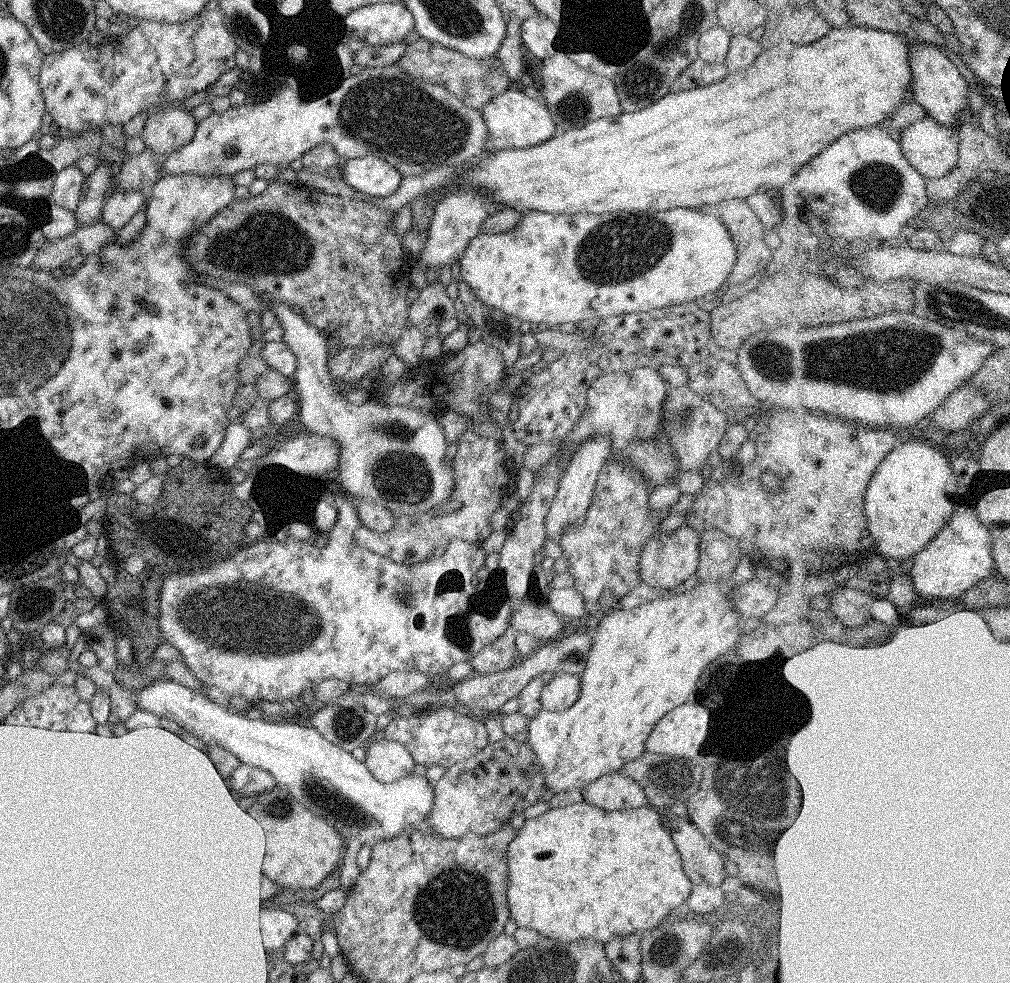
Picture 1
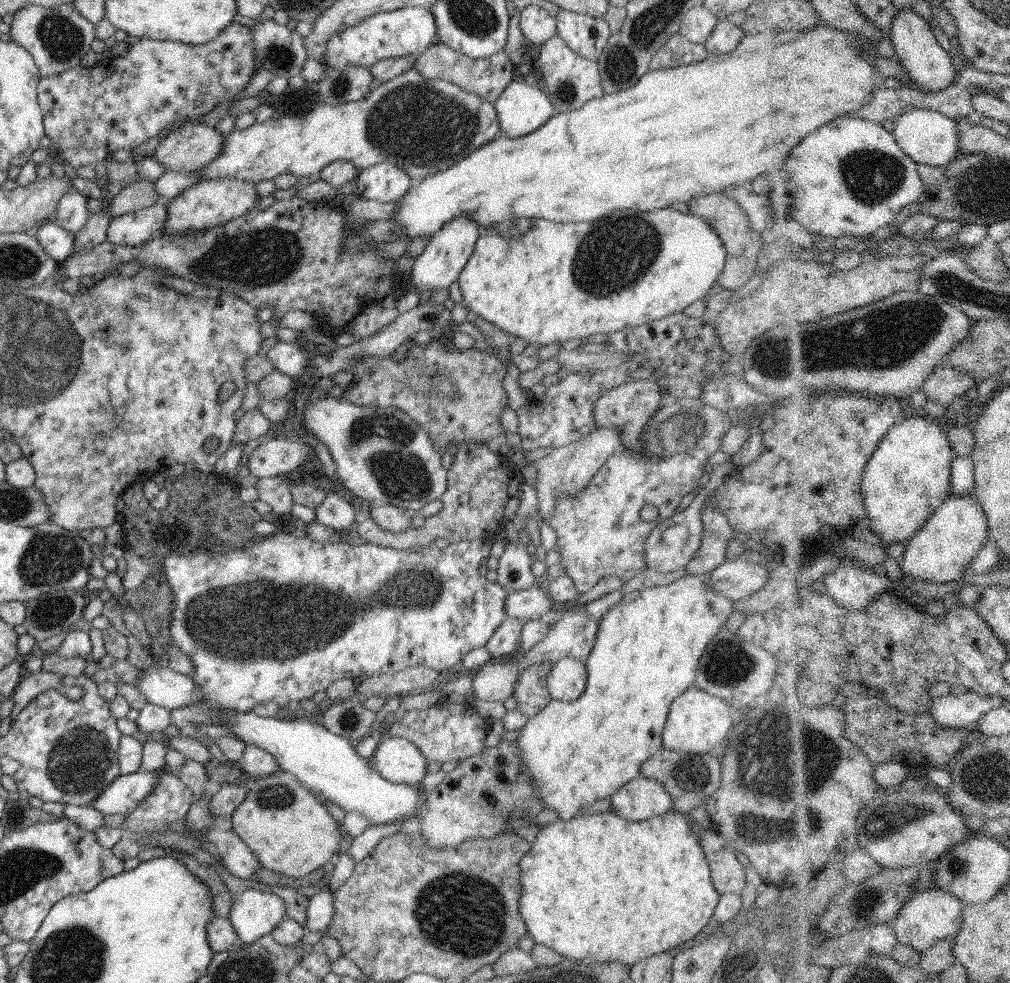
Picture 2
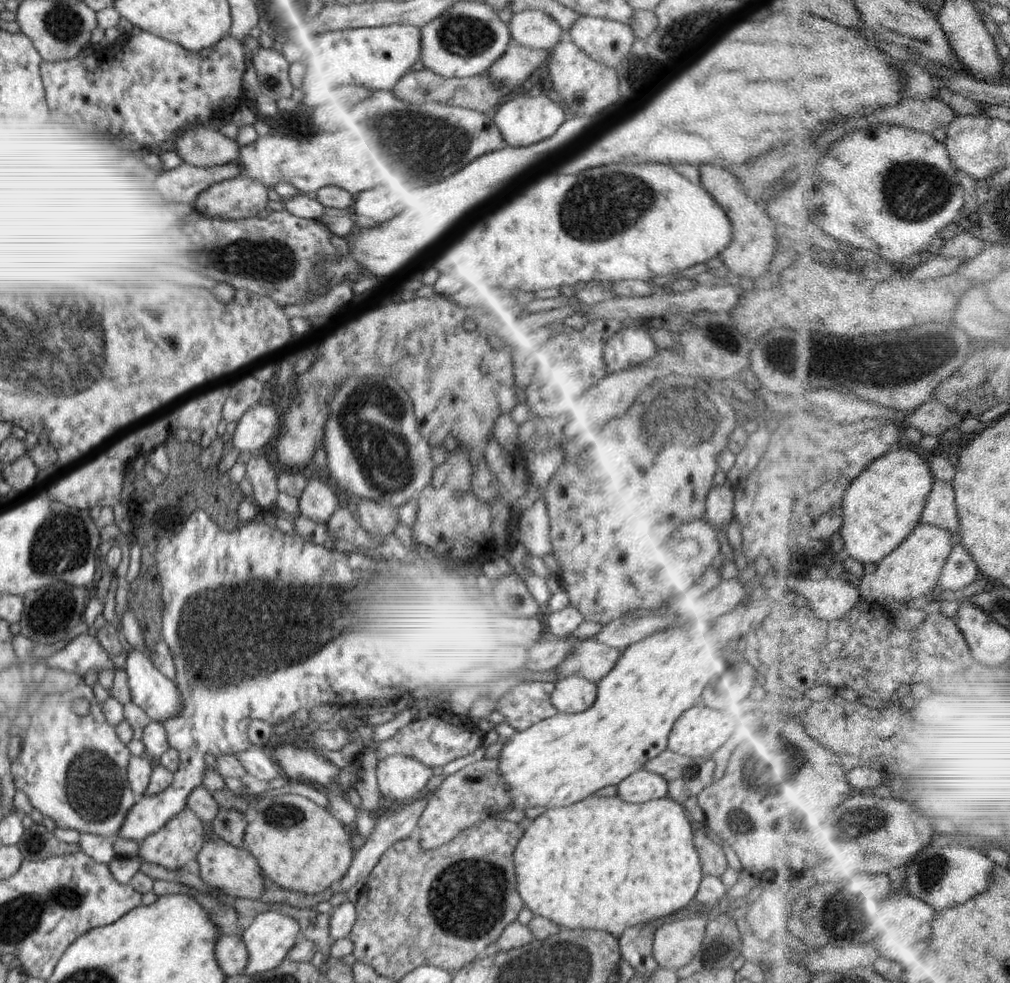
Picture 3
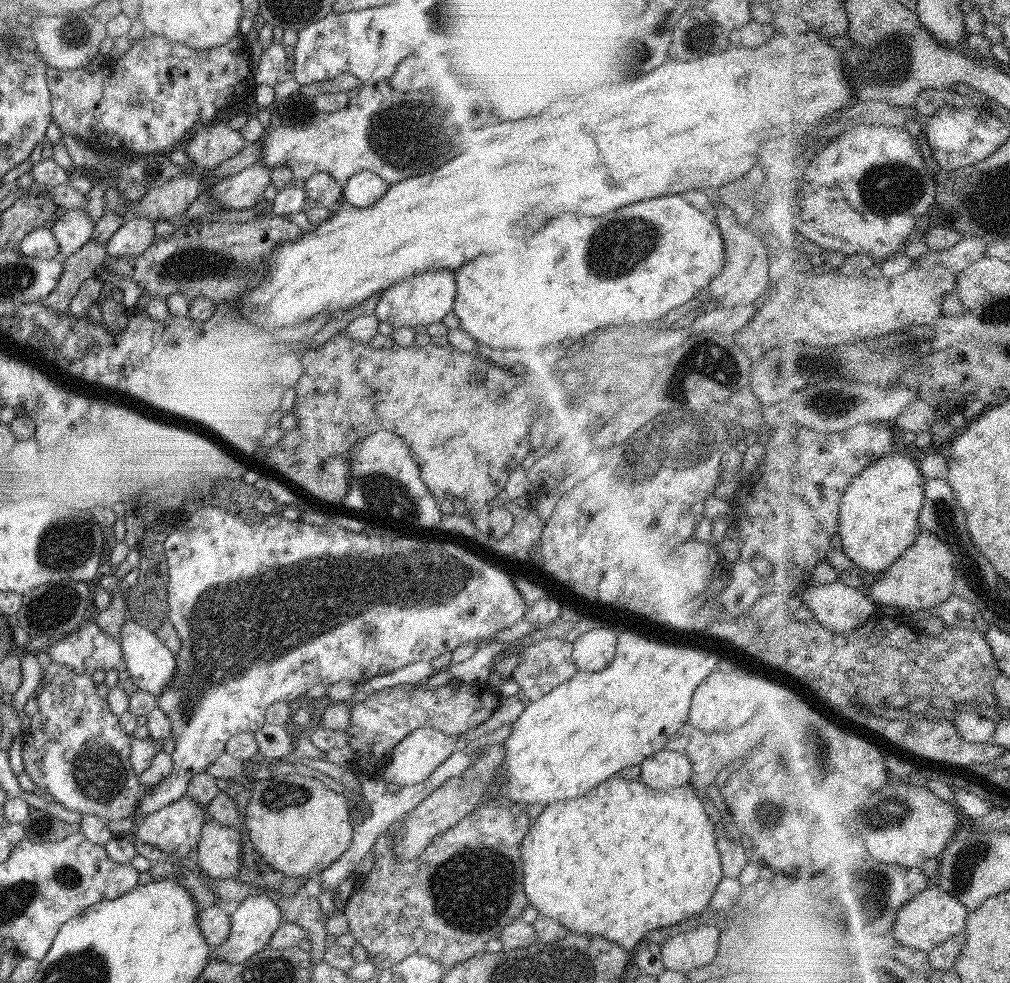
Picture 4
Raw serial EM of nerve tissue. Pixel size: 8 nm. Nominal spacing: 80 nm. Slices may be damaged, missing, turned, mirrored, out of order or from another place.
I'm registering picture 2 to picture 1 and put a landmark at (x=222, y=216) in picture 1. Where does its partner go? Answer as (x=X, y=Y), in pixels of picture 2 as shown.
(x=230, y=231)

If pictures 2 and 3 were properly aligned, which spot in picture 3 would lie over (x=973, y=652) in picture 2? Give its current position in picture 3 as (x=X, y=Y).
(x=936, y=658)

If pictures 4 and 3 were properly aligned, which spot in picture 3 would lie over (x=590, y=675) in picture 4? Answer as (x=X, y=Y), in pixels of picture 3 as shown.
(x=574, y=709)

